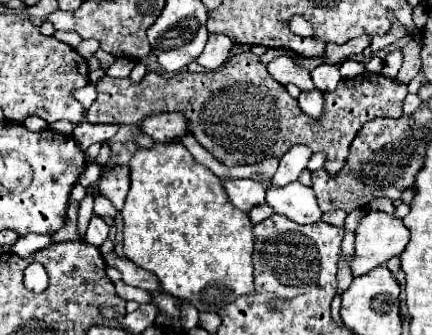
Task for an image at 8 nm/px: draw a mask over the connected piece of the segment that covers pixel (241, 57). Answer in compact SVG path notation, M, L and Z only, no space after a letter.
M252 52L236 54L224 66L220 66L218 70L212 70L212 72L182 70L182 72L176 72L174 76L162 76L158 72L146 72L146 76L140 82L132 82L130 78L104 76L96 84L96 90L98 90L98 98L86 110L86 120L92 124L120 124L120 126L124 126L124 124L138 124L148 114L182 112L188 118L188 130L198 132L200 146L204 146L208 152L212 152L212 156L226 166L256 164L258 160L268 158L268 156L274 156L280 160L288 152L290 146L306 144L312 152L324 152L326 154L326 158L330 160L330 168L326 168L326 172L332 176L336 176L342 170L342 166L348 158L350 142L354 140L354 136L358 134L362 124L372 120L372 118L378 118L378 116L400 118L402 116L402 102L408 94L406 84L396 82L392 78L386 78L382 74L364 72L356 78L342 80L334 92L325 92L323 116L314 120L314 118L308 118L308 114L304 114L300 110L296 98L292 98L286 92L286 88L268 74L266 64L262 64L262 60L258 56L254 56Z

